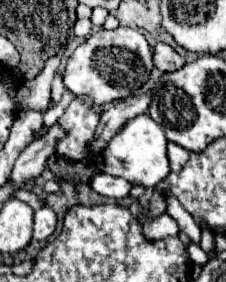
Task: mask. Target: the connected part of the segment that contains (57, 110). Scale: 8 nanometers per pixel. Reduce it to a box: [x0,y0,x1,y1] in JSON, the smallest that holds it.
[44,90,73,127]

